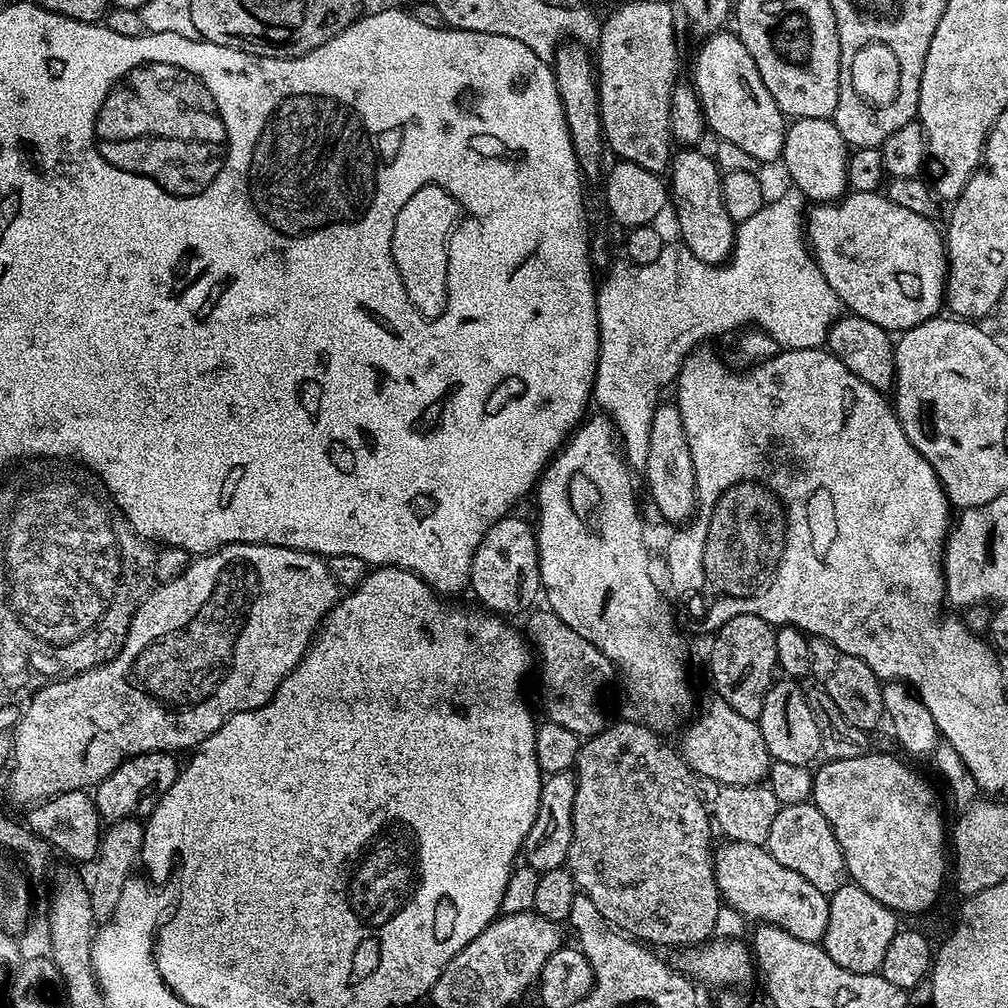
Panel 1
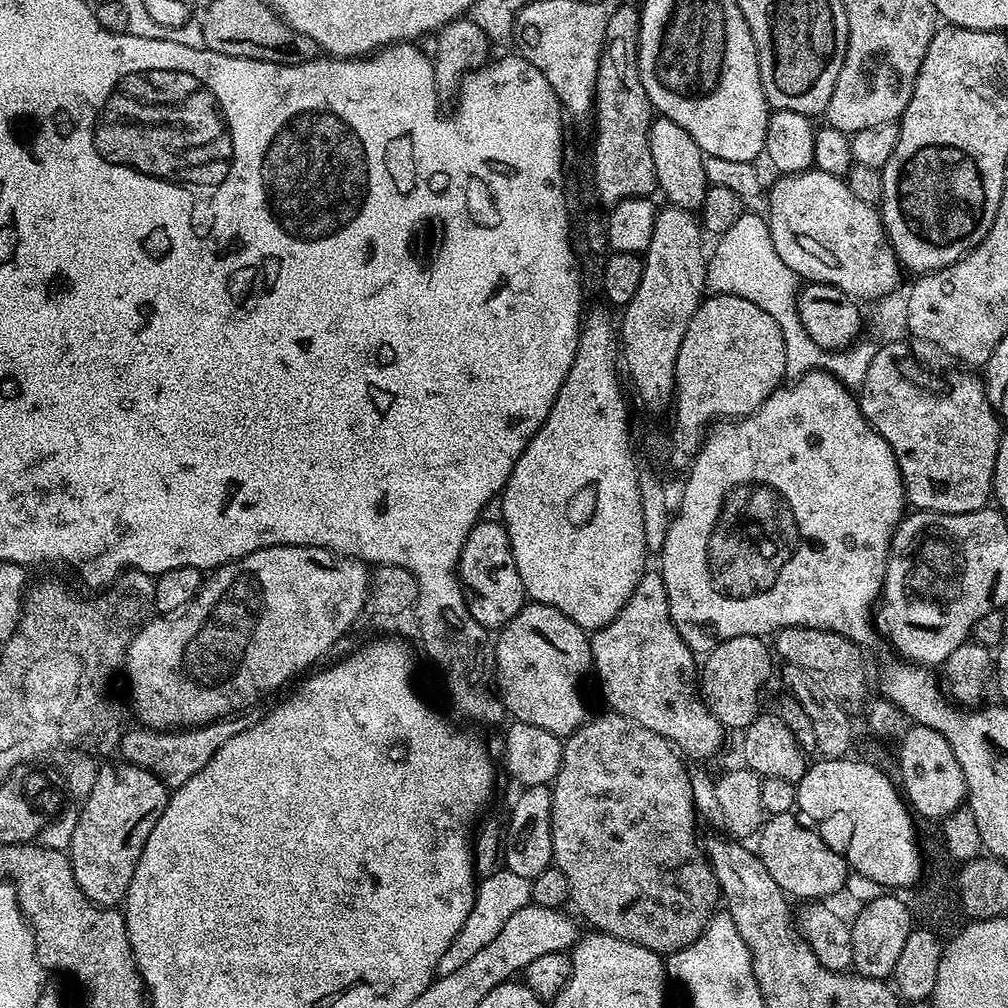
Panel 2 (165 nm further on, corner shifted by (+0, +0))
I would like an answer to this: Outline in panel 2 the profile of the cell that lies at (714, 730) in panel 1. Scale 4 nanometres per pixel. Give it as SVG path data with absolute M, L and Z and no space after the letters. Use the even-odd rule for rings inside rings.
M645 570L626 606L605 628L595 629L590 639L592 668L611 711L646 726L646 730L654 730L685 757L704 760L719 750L726 729L710 714L693 677L688 677L688 672L697 671L698 660L670 618L666 582L659 571Z

